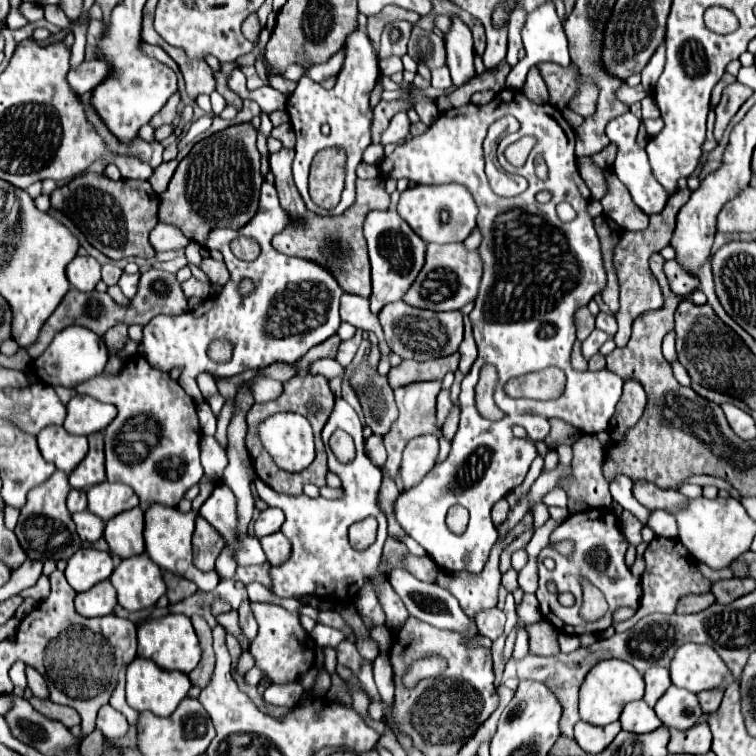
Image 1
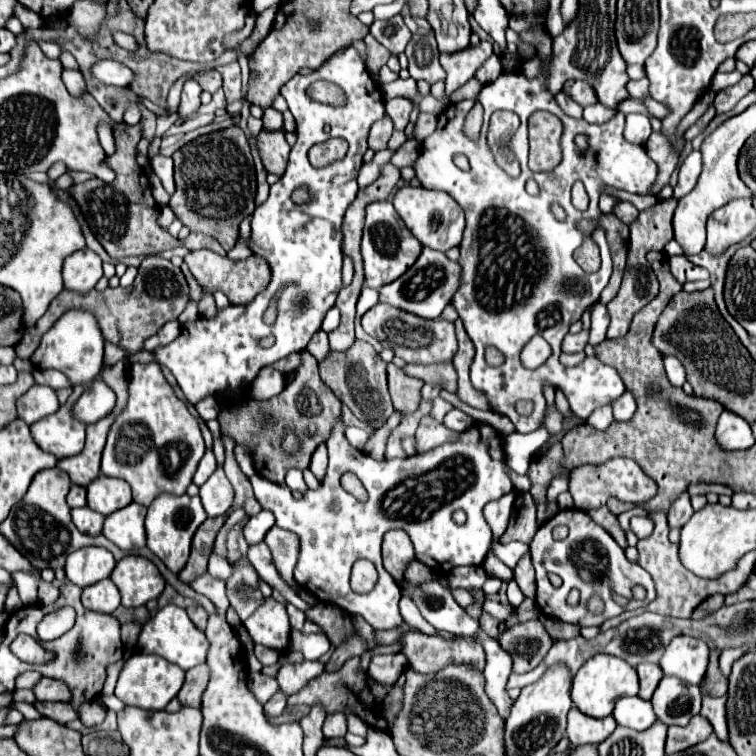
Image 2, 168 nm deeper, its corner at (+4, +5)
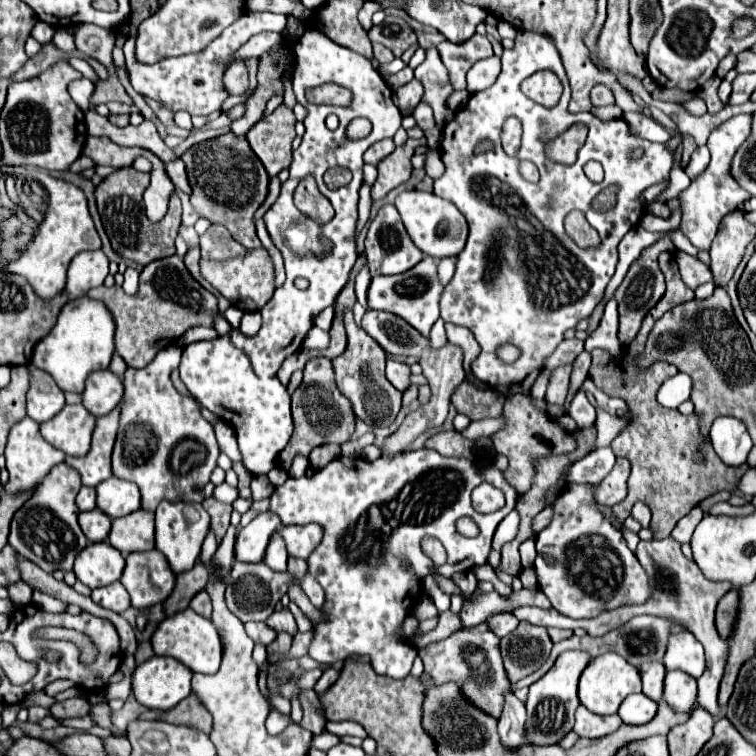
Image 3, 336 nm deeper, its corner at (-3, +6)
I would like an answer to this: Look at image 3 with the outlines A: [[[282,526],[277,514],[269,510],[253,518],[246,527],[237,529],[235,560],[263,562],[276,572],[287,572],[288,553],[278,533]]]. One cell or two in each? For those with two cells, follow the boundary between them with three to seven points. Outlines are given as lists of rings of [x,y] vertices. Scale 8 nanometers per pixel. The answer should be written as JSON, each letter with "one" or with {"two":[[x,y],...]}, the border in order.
{"A":{"two":[[277,530],[269,537],[263,553],[263,561]]}}

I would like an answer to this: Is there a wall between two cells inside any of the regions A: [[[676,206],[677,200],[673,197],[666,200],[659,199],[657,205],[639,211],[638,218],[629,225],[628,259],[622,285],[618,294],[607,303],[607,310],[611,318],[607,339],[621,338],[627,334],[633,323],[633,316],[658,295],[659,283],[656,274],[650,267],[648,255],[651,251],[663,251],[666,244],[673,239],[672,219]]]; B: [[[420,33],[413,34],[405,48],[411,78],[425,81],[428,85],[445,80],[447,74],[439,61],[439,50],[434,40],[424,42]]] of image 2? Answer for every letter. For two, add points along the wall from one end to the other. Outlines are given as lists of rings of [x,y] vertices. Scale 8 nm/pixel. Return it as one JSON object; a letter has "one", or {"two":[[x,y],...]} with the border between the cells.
{"A":"one","B":"one"}

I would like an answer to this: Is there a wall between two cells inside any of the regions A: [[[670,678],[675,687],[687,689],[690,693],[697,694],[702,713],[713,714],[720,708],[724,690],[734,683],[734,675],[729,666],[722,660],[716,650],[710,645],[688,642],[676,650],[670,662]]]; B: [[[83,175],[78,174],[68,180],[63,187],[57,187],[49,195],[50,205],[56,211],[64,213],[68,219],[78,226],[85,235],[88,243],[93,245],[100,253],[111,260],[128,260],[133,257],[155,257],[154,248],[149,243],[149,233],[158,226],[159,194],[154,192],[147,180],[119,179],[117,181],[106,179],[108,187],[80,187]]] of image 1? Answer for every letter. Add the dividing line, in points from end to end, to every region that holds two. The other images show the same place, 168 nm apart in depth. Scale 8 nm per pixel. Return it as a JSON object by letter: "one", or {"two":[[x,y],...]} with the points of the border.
{"A":{"two":[[723,690],[717,687],[701,690],[697,694]]},"B":"one"}

